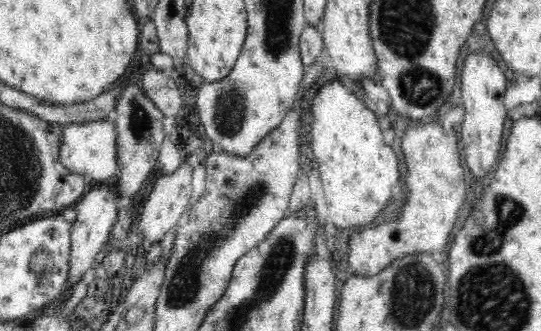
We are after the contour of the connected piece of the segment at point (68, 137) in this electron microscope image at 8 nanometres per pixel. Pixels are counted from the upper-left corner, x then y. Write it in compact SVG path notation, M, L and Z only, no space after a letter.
M114 119L94 121L76 125L74 123L64 126L61 132L60 159L62 165L74 174L86 178L86 183L96 184L108 180L117 174L116 162L117 134Z

